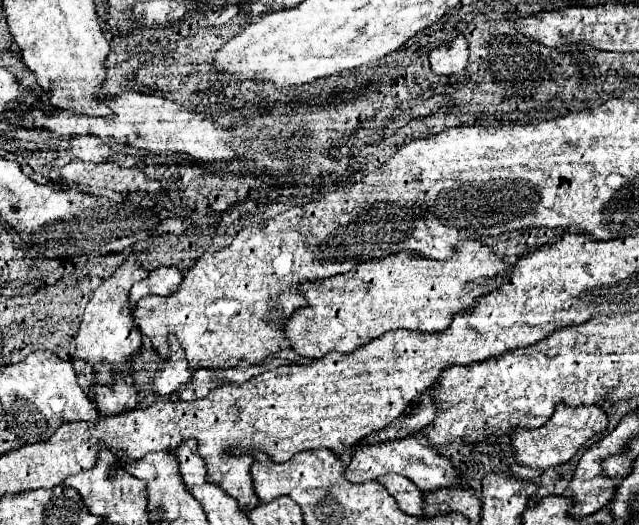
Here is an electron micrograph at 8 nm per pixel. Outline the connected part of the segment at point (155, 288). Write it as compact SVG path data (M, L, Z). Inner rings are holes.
M159 266L157 270L153 270L145 280L139 280L133 284L131 288L131 306L137 304L139 298L143 298L145 294L171 294L175 292L175 288L179 286L179 282L183 280L183 274L179 268L175 266Z

